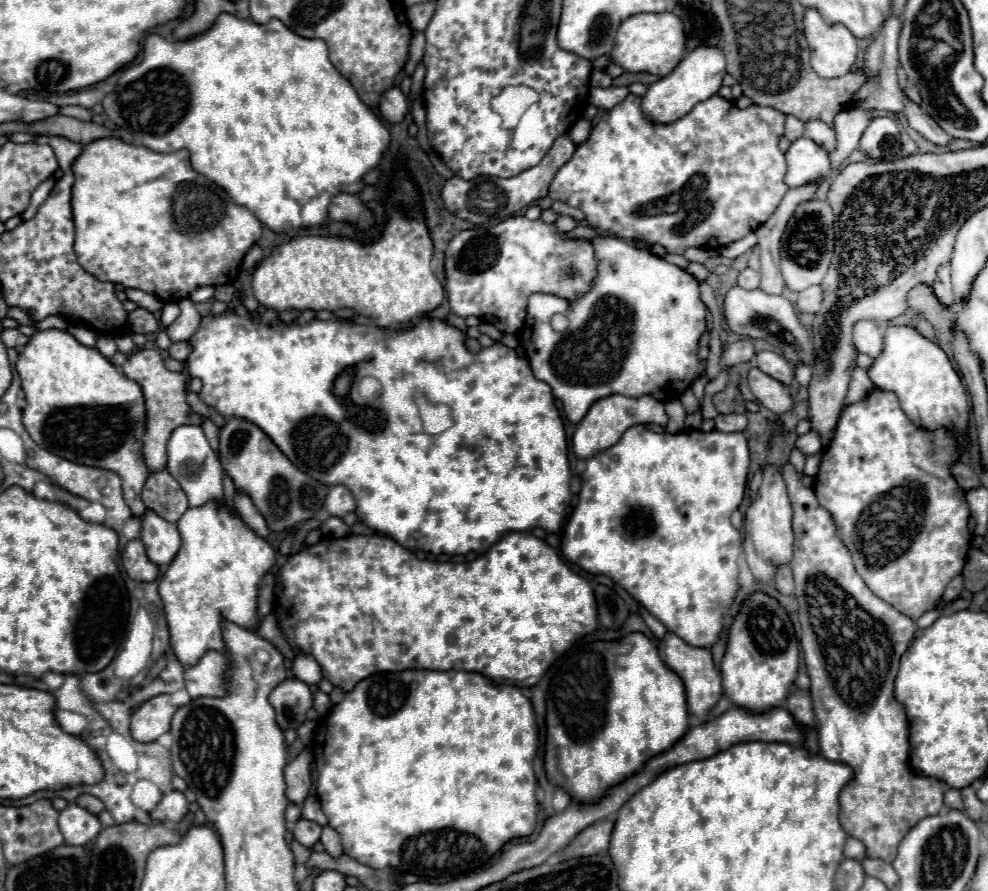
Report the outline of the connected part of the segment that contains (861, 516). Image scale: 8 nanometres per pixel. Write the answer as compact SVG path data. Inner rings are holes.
M874 385L862 401L844 407L816 477L814 489L818 501L832 513L838 533L850 549L860 577L880 599L914 621L936 607L946 585L962 573L970 549L968 503L964 499L964 491L950 473L950 467L958 457L958 439L950 429L942 427L926 431L916 427L902 413L898 397L892 391L884 391Z

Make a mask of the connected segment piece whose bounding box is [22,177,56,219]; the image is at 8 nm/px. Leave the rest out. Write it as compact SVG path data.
M50 177L48 181L44 181L34 193L32 193L32 199L30 199L30 205L28 205L28 209L22 213L22 219L32 219L34 215L36 215L36 211L38 211L38 207L46 201L46 197L50 195L50 191L52 191L52 187L54 187L54 183L56 183L56 179L54 177Z

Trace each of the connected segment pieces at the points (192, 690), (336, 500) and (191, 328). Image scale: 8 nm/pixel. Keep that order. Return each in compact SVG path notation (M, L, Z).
M208 651L194 667L184 669L190 697L224 697L224 669L228 669L228 657L218 651Z
M334 485L334 487L330 487L330 491L328 491L328 497L326 497L324 507L326 507L326 511L328 511L330 515L334 515L334 517L344 517L344 515L348 515L350 511L356 509L356 501L354 501L352 493L350 493L346 487Z
M182 299L178 307L180 307L180 315L170 327L166 327L166 331L172 341L188 341L198 331L202 315L198 313L196 305L190 299Z

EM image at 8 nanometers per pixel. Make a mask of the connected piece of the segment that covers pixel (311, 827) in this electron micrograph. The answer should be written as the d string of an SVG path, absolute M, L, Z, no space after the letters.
M300 817L294 825L294 839L304 847L312 847L320 839L320 833L322 833L322 827L304 817Z

